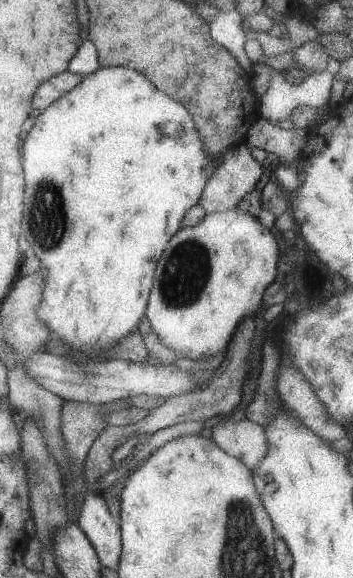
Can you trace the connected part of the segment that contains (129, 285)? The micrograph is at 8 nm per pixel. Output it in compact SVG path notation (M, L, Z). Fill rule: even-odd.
M110 66L98 68L96 72L82 76L82 82L76 88L62 94L56 102L50 104L38 115L34 126L26 136L22 163L26 186L28 186L24 188L24 220L22 220L24 232L22 234L26 236L29 246L36 252L38 259L42 260L42 266L48 270L46 288L44 288L42 302L36 308L36 314L40 316L42 322L46 322L46 326L52 330L55 338L65 345L70 344L71 352L66 352L66 356L80 354L74 358L90 360L84 354L110 350L130 332L138 329L142 316L146 313L158 260L162 257L170 238L183 228L182 218L186 210L198 205L200 194L208 178L216 172L218 162L213 156L206 156L194 120L182 104L153 86L144 74L129 67ZM28 206L38 206L38 208L34 208L34 212L28 214Z

